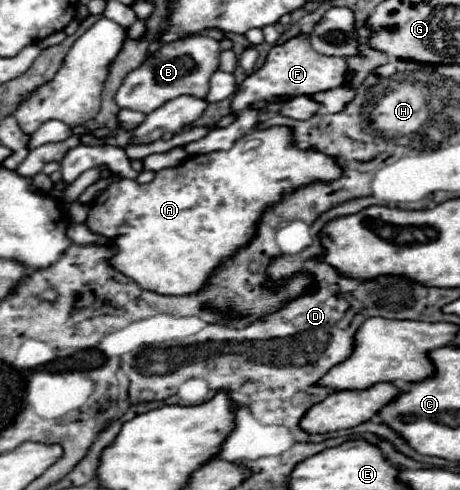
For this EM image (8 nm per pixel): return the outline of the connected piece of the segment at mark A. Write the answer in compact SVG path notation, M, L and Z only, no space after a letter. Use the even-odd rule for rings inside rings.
M289 127L253 129L227 151L191 155L177 167L157 171L151 183L141 185L131 179L111 181L111 185L91 203L85 225L111 239L115 251L111 265L137 281L139 287L157 291L159 295L193 295L209 285L211 275L227 259L251 243L267 207L277 205L283 195L307 187L309 183L331 183L341 175L343 169L335 157L317 149L301 149ZM249 141L255 141L257 147L245 149Z

